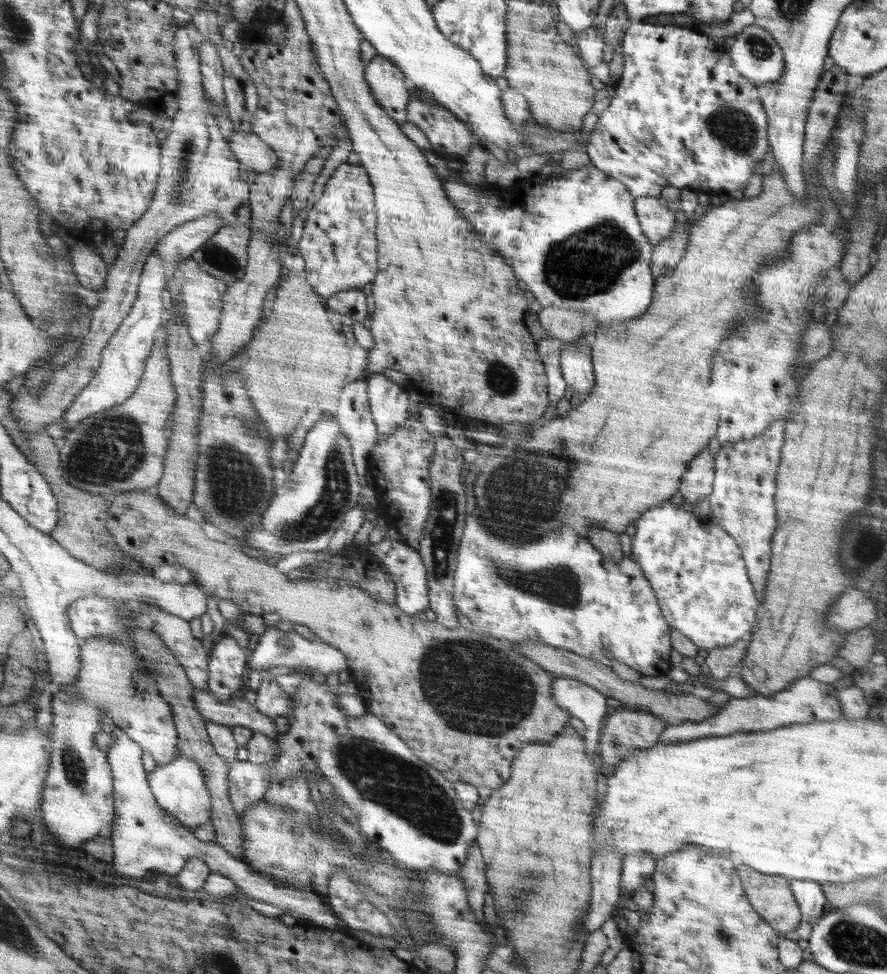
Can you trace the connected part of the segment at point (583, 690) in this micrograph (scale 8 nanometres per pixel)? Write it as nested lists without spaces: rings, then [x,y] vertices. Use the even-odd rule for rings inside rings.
[[[555,677],[551,697],[572,717],[582,720],[586,726],[584,738],[588,738],[586,752],[597,752],[599,735],[604,725],[602,718],[606,716],[606,710],[609,710],[604,693],[574,678]]]

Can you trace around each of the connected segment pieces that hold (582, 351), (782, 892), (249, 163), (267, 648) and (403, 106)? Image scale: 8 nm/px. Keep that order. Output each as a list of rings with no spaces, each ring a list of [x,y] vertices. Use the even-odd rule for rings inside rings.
[[[584,334],[580,337],[578,346],[568,343],[561,354],[563,377],[574,393],[580,394],[582,399],[590,394],[595,383],[591,359],[591,346],[594,341],[594,334]]]
[[[740,864],[740,878],[744,878],[744,890],[751,905],[776,930],[780,932],[796,931],[802,921],[802,911],[799,903],[792,896],[790,881],[780,875],[758,874],[756,870]]]
[[[232,134],[230,149],[248,171],[256,174],[276,170],[278,155],[255,134]]]
[[[274,626],[266,628],[263,632],[248,664],[249,673],[251,670],[266,673],[272,667],[289,666],[300,670],[305,670],[306,668],[316,669],[318,672],[328,676],[347,668],[346,656],[335,646],[330,646],[328,643],[320,640],[308,640],[294,630],[285,632]]]
[[[378,55],[368,64],[364,74],[375,99],[398,126],[404,125],[409,106],[408,88],[406,88],[408,78],[394,62],[380,58]]]

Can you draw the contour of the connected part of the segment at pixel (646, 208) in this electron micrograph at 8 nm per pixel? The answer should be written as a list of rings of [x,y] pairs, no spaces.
[[[636,197],[635,209],[639,223],[652,246],[660,244],[678,224],[672,210],[660,204],[658,197]]]

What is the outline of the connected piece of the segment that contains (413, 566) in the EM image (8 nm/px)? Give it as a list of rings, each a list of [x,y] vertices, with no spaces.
[[[387,539],[370,544],[368,551],[387,566],[395,579],[398,593],[393,605],[400,612],[414,617],[429,608],[426,567],[417,550],[406,543]]]

